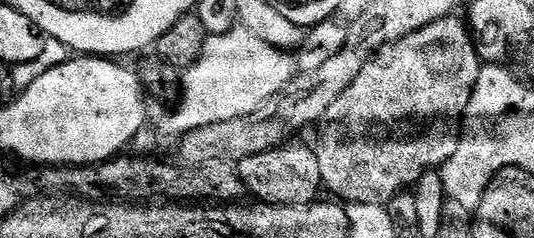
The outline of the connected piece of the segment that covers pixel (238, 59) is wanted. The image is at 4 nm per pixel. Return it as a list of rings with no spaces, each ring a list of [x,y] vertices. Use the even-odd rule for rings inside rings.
[[[235,26],[230,32],[219,36],[207,35],[202,57],[192,67],[185,69],[181,77],[181,100],[166,120],[166,132],[175,138],[187,136],[190,132],[216,122],[228,122],[232,118],[244,118],[252,110],[260,110],[268,98],[272,98],[296,75],[296,60],[289,51],[273,48],[264,39],[258,38],[243,26]]]

